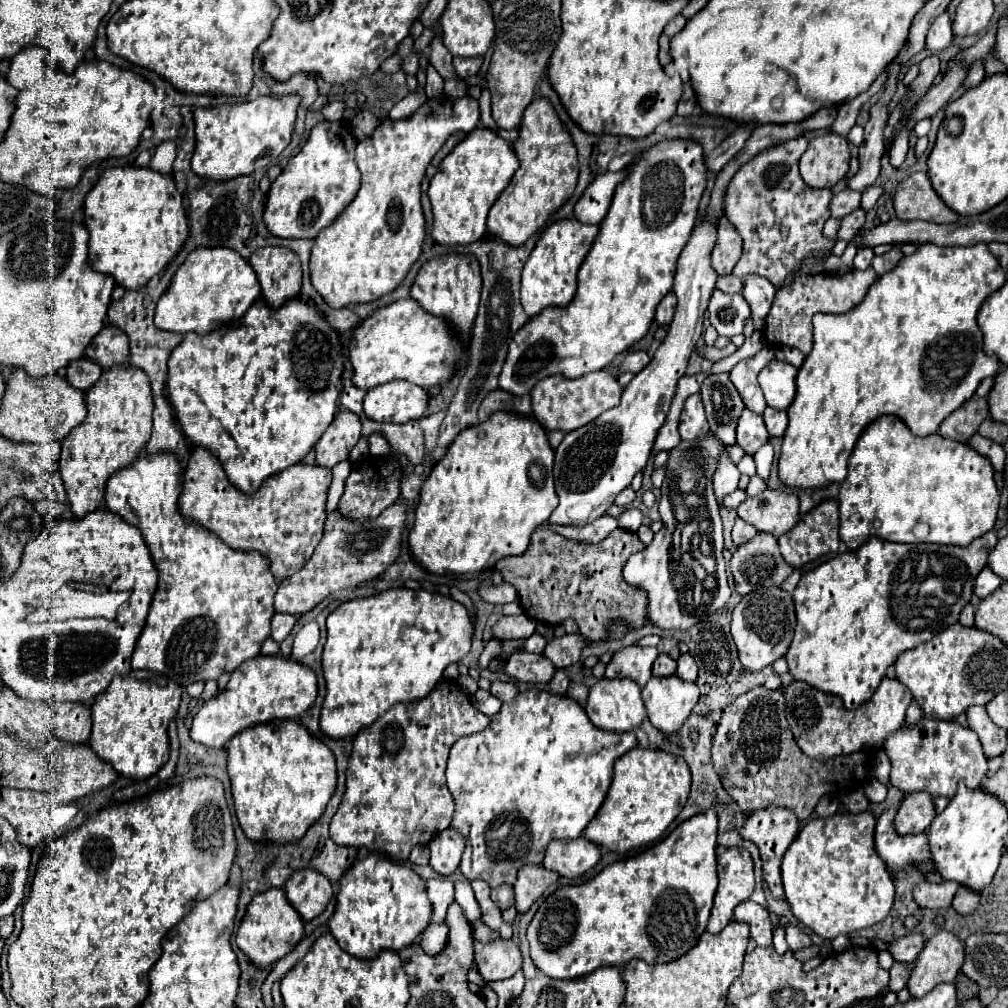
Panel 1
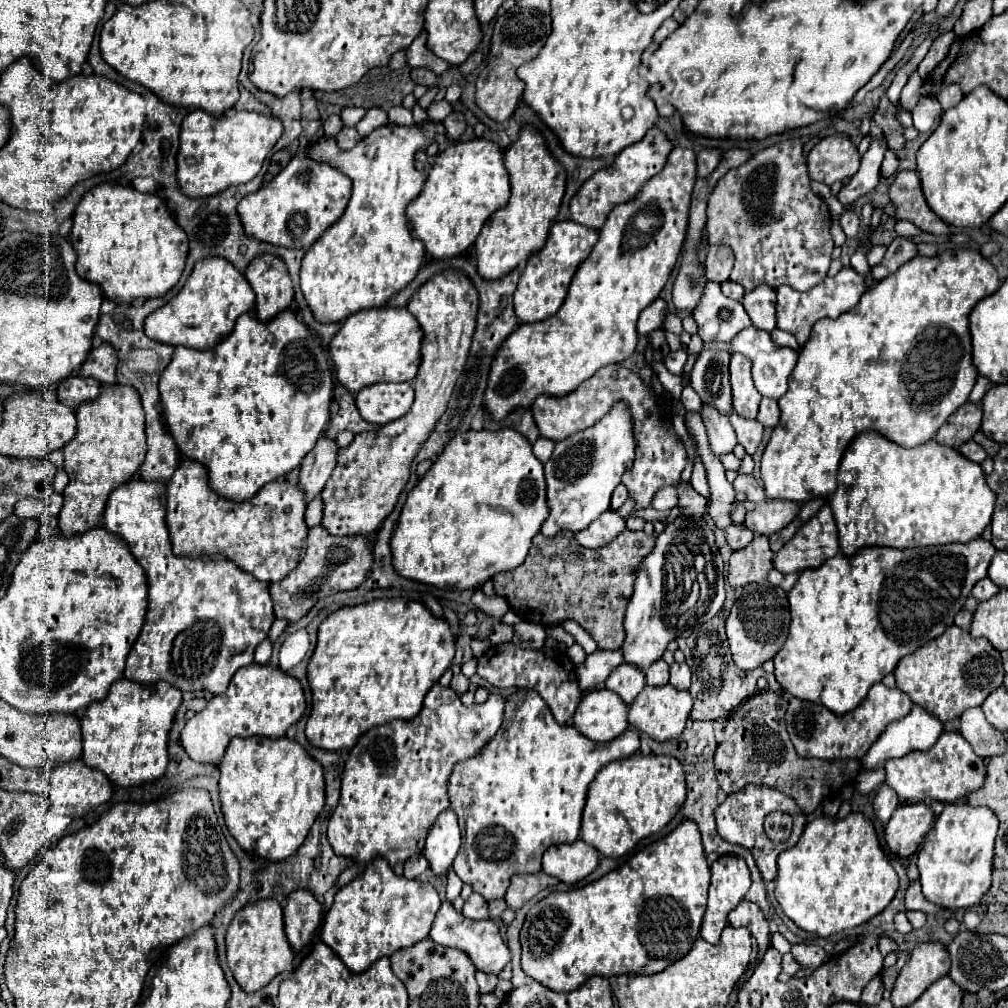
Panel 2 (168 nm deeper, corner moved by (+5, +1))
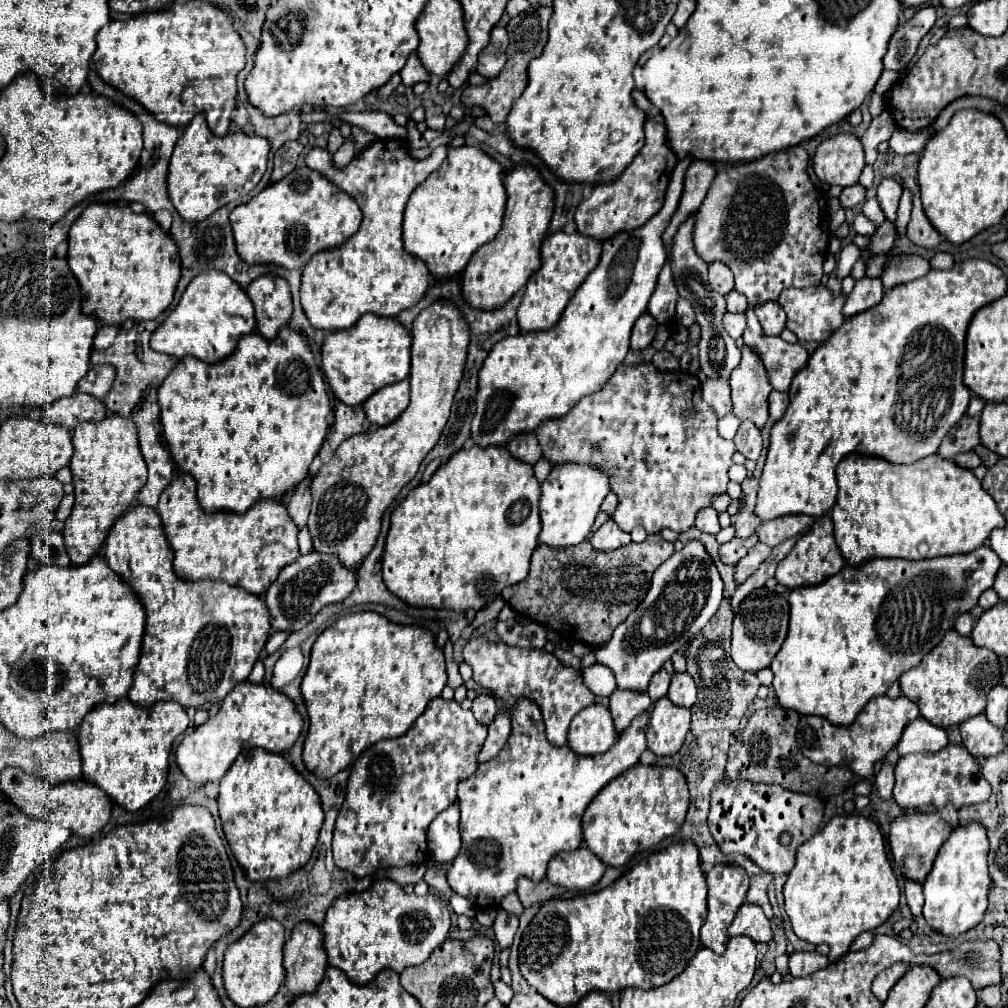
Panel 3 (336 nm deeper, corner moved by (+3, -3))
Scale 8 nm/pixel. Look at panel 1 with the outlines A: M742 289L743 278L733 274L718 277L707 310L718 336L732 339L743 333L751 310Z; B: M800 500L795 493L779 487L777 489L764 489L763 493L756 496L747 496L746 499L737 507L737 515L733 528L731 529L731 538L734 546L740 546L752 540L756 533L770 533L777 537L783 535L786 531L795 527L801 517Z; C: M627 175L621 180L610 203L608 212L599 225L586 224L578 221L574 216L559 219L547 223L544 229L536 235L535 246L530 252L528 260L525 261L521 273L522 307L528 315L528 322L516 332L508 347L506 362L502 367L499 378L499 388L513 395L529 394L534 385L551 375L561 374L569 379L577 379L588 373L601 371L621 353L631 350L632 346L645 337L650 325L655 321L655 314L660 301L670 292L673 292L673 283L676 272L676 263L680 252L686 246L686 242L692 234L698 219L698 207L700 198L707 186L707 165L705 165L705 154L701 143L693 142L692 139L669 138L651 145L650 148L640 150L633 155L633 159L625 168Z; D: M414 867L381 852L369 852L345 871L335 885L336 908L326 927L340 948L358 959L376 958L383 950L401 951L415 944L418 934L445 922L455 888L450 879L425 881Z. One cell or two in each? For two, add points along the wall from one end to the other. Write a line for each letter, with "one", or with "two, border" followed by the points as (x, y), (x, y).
A: two, border (715, 288), (717, 287), (724, 292), (740, 292)
B: two, border (738, 517), (749, 523), (759, 531)
C: two, border (599, 225), (577, 270), (576, 289), (571, 300), (561, 307), (543, 308), (529, 318)
D: two, border (425, 881), (425, 892), (431, 905), (431, 914), (426, 925), (427, 927)

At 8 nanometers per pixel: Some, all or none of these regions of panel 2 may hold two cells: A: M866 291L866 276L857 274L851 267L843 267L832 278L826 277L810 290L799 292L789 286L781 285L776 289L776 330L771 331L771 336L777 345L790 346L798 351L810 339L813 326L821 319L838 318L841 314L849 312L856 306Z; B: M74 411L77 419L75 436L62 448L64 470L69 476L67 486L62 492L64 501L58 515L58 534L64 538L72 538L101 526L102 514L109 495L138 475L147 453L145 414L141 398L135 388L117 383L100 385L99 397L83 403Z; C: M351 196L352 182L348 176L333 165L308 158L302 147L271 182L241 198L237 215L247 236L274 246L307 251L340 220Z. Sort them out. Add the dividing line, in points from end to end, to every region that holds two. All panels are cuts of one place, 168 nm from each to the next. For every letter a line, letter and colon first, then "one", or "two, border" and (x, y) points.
A: two, border (778, 328), (788, 331), (802, 346)
B: one
C: one

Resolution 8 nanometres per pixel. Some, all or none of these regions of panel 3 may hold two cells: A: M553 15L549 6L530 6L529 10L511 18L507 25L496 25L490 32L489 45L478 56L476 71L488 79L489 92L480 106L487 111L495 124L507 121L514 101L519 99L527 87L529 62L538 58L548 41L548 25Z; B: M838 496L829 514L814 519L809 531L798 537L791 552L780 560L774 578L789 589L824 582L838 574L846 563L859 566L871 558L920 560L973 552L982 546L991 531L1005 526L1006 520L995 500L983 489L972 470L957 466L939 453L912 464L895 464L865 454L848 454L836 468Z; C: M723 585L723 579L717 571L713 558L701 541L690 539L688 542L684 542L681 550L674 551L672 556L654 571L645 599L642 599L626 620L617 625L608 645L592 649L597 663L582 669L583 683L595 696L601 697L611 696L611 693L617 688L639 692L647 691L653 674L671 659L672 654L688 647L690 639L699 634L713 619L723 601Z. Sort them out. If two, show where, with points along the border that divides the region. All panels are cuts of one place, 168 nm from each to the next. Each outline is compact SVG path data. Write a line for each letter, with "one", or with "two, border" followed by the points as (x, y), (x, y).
A: two, border (505, 26), (507, 35), (505, 60), (499, 73), (488, 81)
B: two, border (829, 514), (833, 525), (834, 541), (846, 562)
C: two, border (597, 661), (611, 670), (617, 687)

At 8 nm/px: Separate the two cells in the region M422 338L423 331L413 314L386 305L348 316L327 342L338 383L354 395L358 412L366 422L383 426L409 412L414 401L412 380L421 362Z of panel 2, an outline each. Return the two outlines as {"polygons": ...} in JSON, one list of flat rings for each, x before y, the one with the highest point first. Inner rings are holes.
{"polygons":[[[375,307,361,310,340,323,338,332,326,348,335,368,338,383,350,394,378,383,403,383,414,380,421,362,423,331,408,310,396,307]],[[412,381,378,383,354,395,358,412,368,423,387,425,409,412,414,401]]]}

